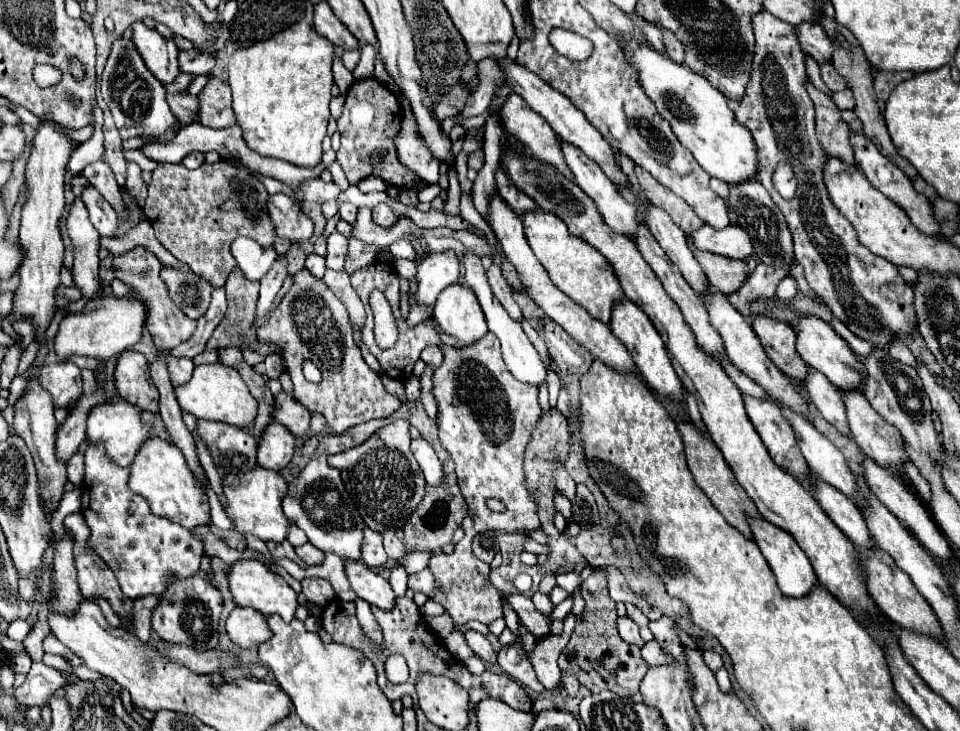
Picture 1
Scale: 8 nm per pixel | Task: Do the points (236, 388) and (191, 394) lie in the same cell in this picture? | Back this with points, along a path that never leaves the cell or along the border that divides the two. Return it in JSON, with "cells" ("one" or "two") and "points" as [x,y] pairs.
{"cells":"one","points":[[214,395]]}

